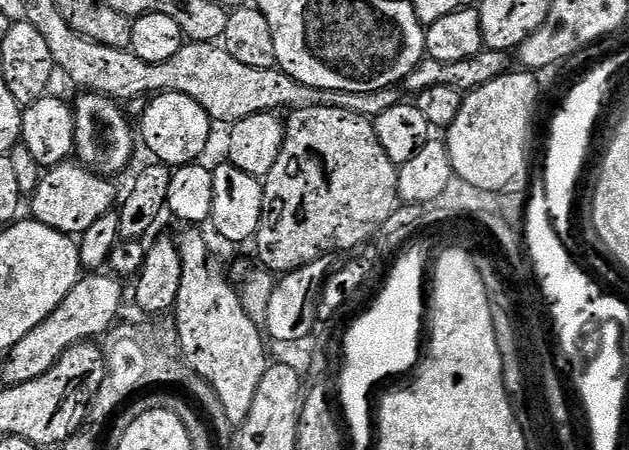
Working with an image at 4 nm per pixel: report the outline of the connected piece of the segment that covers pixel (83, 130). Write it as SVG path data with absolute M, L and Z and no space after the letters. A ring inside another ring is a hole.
M88 92L82 93L80 95L82 98L75 102L73 106L73 119L75 120L75 158L80 165L90 169L95 174L100 174L102 176L114 176L113 174L117 174L120 170L125 170L129 166L129 161L133 158L133 138L135 142L135 126L133 126L129 121L131 121L130 115L126 113L123 109L122 103L115 98L108 98L107 96L103 96L102 94L91 94Z

